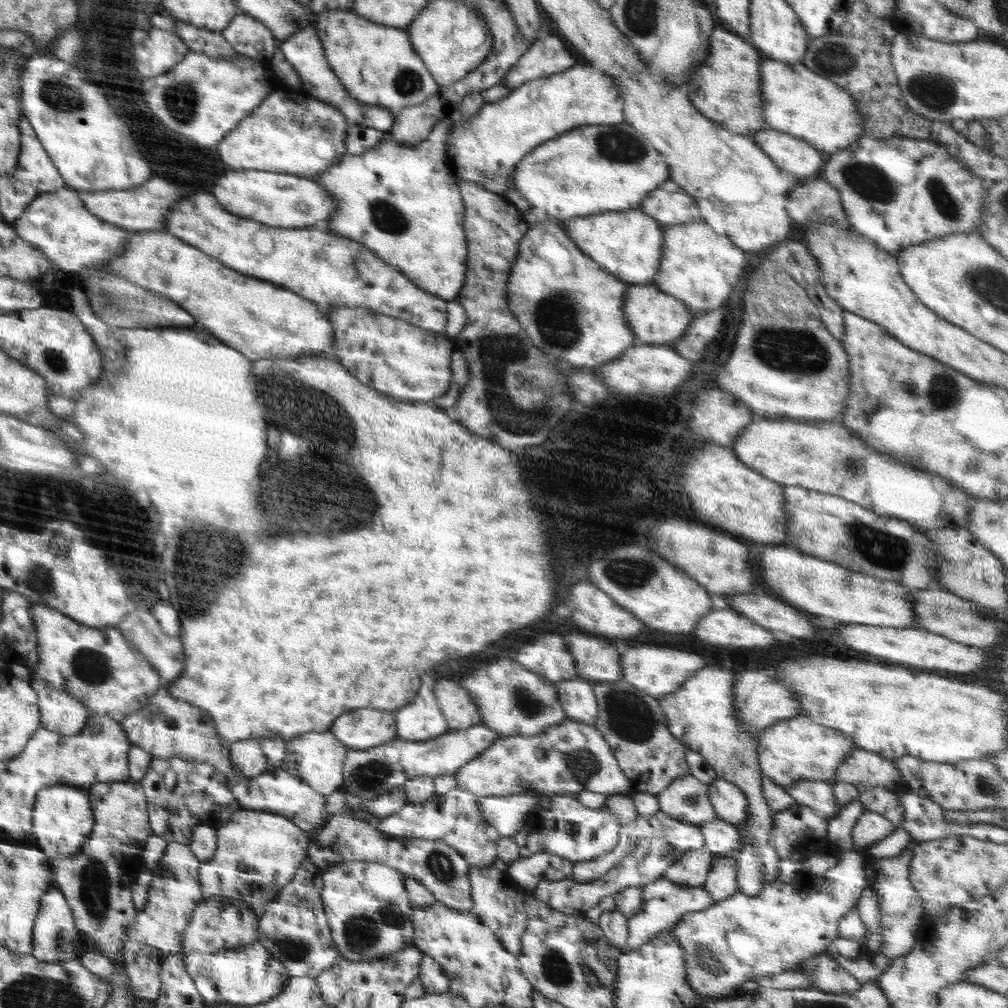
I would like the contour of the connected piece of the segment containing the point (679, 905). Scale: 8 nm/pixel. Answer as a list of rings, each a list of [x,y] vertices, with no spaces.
[[[663,876],[642,885],[642,909],[639,914],[628,919],[628,948],[636,951],[642,945],[654,940],[654,937],[662,931],[675,926],[682,916],[692,912],[701,912],[713,906],[714,900],[709,896],[704,886],[688,886],[686,884],[674,884]]]

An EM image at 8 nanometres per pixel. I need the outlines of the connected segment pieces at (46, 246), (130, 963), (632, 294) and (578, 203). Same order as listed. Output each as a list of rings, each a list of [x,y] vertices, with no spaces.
[[[64,186],[58,191],[40,195],[12,223],[20,237],[40,249],[58,268],[80,270],[86,266],[102,266],[112,256],[122,256],[132,231],[100,219],[87,208],[79,193]]]
[[[130,940],[124,946],[123,956],[127,960],[127,972],[131,980],[131,986],[127,987],[131,988],[132,996],[135,1000],[154,1002],[162,989],[159,972],[164,955],[144,942]]]
[[[654,284],[629,285],[624,315],[629,328],[636,335],[636,342],[648,345],[668,345],[680,340],[693,318],[696,318],[694,312],[682,300],[661,292]]]
[[[630,123],[575,128],[536,146],[513,168],[510,183],[547,218],[564,220],[638,208],[652,190],[670,179],[662,155]]]

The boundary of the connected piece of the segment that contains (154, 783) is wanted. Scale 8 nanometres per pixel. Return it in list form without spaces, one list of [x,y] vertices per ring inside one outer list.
[[[151,756],[149,772],[139,784],[147,796],[152,833],[167,844],[188,845],[192,830],[198,825],[228,821],[236,810],[241,809],[223,774],[204,762]]]

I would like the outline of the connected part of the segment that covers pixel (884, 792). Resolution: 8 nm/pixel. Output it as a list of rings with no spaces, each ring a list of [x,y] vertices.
[[[867,787],[859,796],[859,802],[865,811],[876,812],[892,821],[896,826],[904,822],[904,806],[899,796],[885,787]]]

